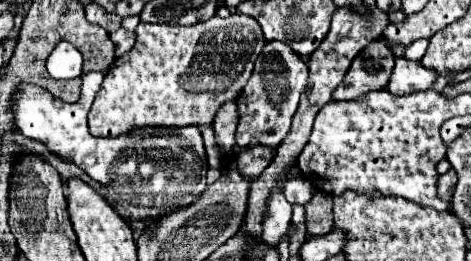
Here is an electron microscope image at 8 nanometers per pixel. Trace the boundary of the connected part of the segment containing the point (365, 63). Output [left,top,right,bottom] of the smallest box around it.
[333,40,395,100]

